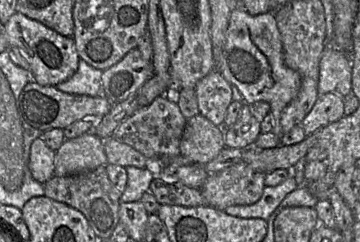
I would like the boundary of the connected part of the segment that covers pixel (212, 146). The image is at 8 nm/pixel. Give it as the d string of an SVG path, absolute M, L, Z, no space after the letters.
M200 114L187 120L180 141L180 155L190 159L193 164L204 165L212 161L225 147L224 126L216 126Z

